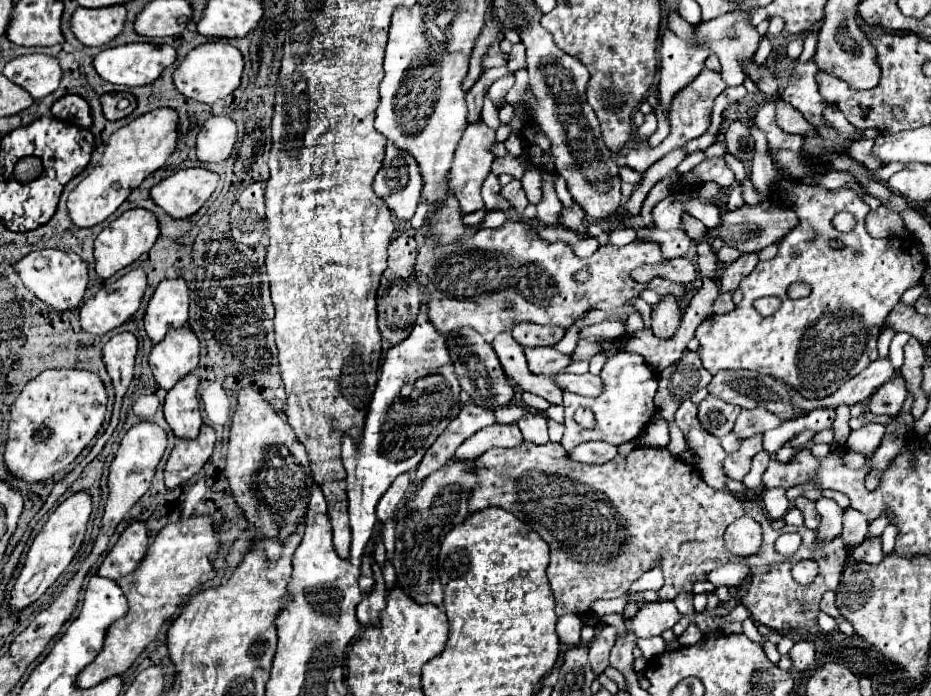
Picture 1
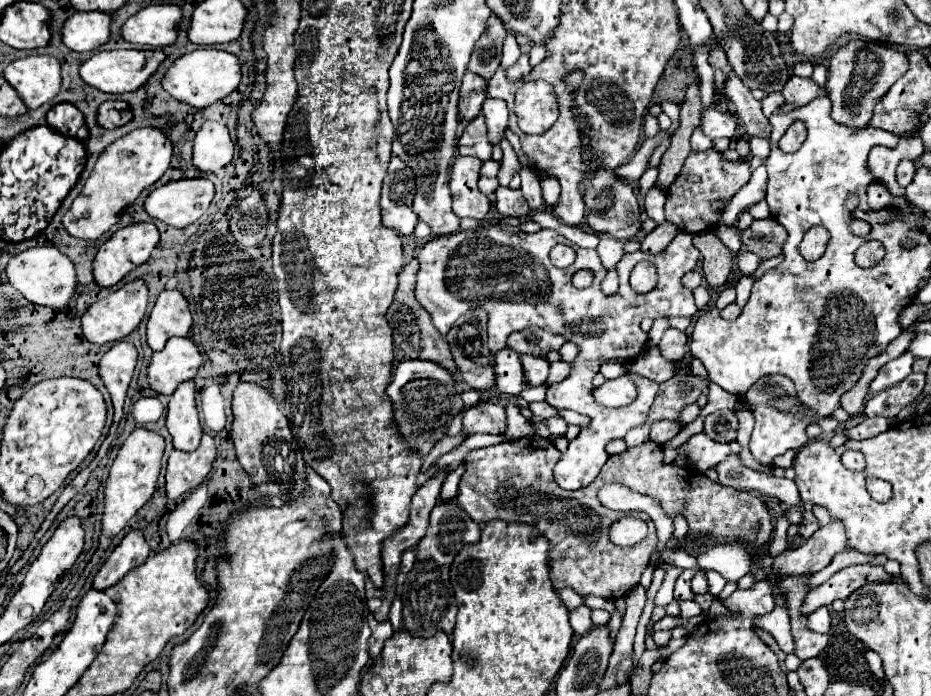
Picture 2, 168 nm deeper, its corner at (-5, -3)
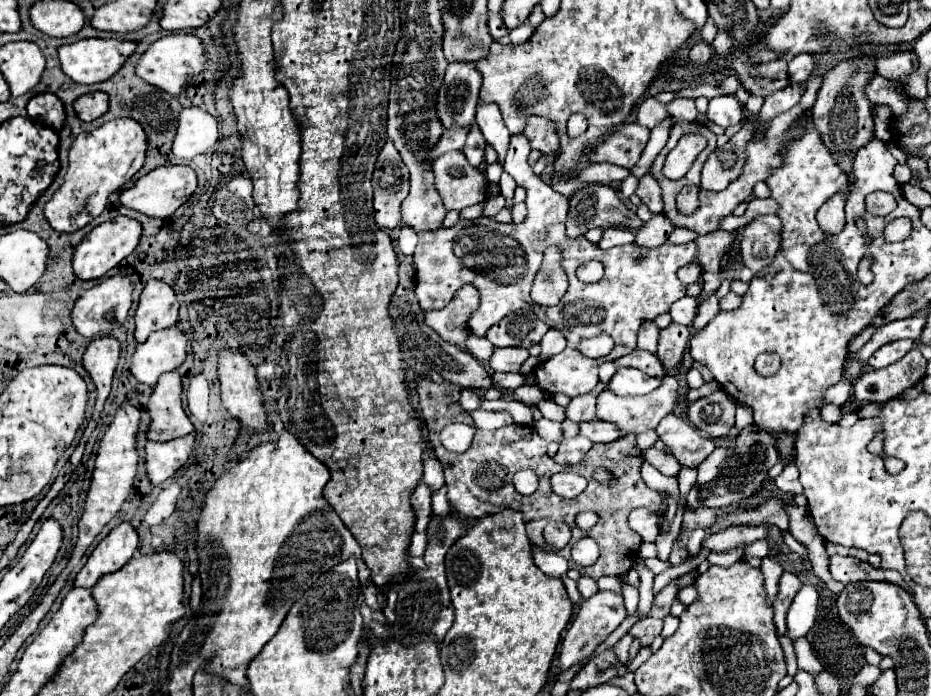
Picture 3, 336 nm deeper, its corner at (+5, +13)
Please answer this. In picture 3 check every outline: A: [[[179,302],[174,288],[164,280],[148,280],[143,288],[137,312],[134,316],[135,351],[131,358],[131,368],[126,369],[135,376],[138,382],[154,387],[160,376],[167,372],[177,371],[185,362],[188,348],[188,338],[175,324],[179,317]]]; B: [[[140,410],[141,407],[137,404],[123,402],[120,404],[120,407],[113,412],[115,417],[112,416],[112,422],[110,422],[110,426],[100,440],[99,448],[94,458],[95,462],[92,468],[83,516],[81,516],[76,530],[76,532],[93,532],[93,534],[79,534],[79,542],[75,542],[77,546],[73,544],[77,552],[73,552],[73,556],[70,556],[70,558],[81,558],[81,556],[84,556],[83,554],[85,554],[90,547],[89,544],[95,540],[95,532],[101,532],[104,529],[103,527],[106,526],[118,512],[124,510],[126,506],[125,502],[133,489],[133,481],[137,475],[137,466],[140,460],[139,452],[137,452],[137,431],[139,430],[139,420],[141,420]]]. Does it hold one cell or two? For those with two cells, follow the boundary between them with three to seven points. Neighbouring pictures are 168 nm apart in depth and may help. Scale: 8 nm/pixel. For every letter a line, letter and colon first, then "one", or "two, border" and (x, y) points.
A: two, border (174, 325), (157, 329), (144, 341), (138, 343)
B: one

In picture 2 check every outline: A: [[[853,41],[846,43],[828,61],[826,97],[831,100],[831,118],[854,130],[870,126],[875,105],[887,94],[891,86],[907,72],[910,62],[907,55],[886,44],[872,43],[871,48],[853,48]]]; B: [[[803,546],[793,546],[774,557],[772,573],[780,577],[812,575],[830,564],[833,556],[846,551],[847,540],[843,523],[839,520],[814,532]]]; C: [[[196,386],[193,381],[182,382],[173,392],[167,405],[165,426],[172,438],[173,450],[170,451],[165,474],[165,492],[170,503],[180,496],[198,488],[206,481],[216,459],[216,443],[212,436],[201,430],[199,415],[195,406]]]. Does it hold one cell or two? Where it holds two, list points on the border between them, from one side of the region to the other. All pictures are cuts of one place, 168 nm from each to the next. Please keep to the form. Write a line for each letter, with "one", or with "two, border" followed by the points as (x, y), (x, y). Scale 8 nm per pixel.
A: one
B: one
C: two, border (203, 432), (198, 446), (194, 449), (190, 451), (173, 449)

